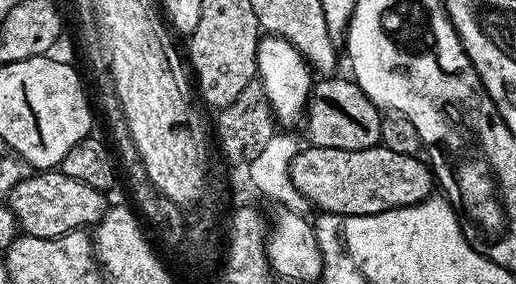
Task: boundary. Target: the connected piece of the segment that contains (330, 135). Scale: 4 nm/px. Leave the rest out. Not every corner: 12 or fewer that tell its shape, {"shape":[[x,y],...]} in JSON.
{"shape":[[352,77],[314,85],[308,145],[371,148],[382,111]]}

